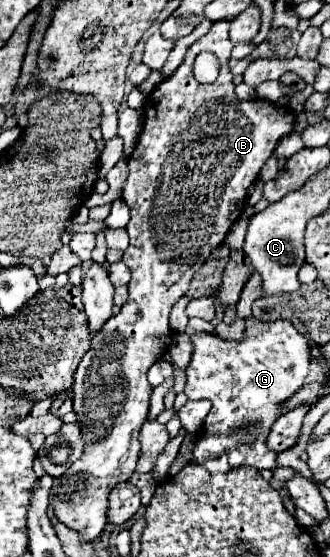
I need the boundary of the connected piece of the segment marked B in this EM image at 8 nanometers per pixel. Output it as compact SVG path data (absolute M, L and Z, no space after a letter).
M215 21L209 33L189 47L175 73L163 79L161 85L147 97L145 127L139 135L135 151L127 159L129 177L123 187L123 201L131 209L131 219L125 227L131 243L123 253L123 263L131 271L129 299L105 325L105 339L117 339L117 343L125 343L125 347L101 347L101 337L95 337L95 343L83 355L73 381L73 411L85 441L83 455L61 477L53 479L49 493L49 503L55 509L57 519L79 531L81 537L89 541L99 537L107 523L109 491L117 483L129 481L135 471L141 447L139 431L147 421L149 397L153 393L153 387L147 381L147 371L163 353L167 353L175 337L169 325L169 311L187 293L191 277L197 269L223 243L229 227L241 217L247 205L247 191L257 181L257 175L271 157L277 141L295 129L293 111L273 107L271 101L239 101L237 111L227 111L225 87L219 87L217 79L209 85L197 83L193 75L193 61L201 51L215 53L221 63L221 71L227 71L227 45L233 45L227 31L227 21Z

